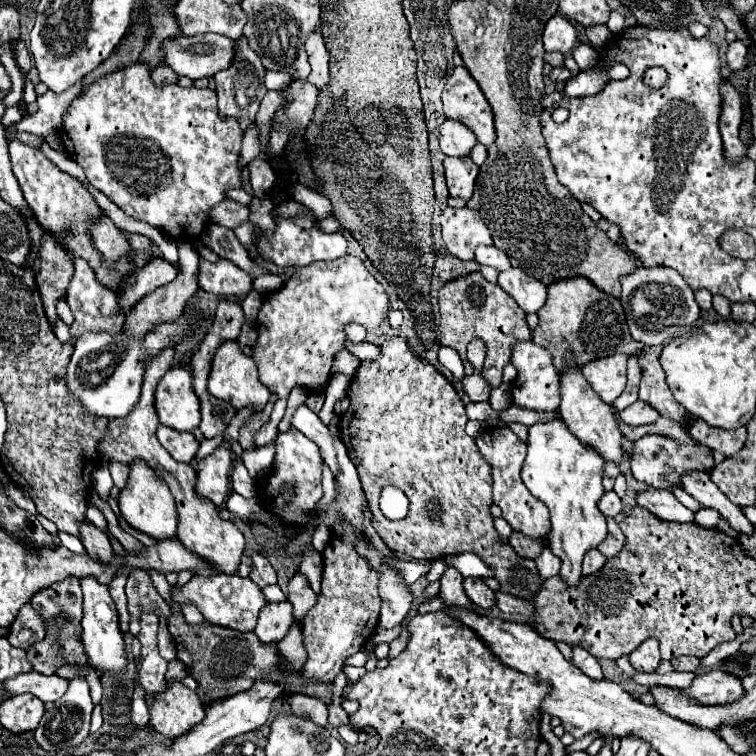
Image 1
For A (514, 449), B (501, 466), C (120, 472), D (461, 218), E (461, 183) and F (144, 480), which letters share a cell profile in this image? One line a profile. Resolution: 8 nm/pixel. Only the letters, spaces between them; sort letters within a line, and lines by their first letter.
A B
C
D
E
F

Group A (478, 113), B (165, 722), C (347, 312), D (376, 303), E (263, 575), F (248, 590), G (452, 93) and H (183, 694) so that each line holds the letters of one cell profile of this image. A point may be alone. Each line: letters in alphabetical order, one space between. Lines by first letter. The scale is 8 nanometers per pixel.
A G
B H
C D
E
F

